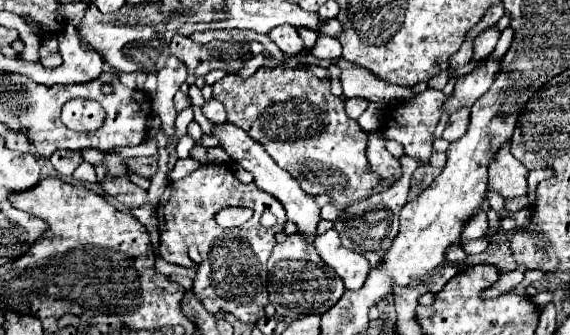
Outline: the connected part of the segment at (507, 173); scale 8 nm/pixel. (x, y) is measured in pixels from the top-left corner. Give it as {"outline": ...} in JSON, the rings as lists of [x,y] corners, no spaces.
{"outline":[[[507,143],[489,165],[489,187],[503,199],[521,197],[527,193],[527,173],[525,165],[511,155]]]}

